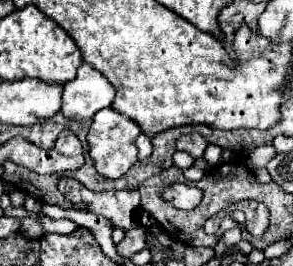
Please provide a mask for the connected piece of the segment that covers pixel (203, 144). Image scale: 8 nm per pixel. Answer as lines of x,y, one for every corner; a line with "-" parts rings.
189,133
189,135
183,135
179,141
177,141
177,149
179,151
187,151
191,157
203,157
203,153
205,153
205,149
207,149
207,139
205,137
201,137
199,133

